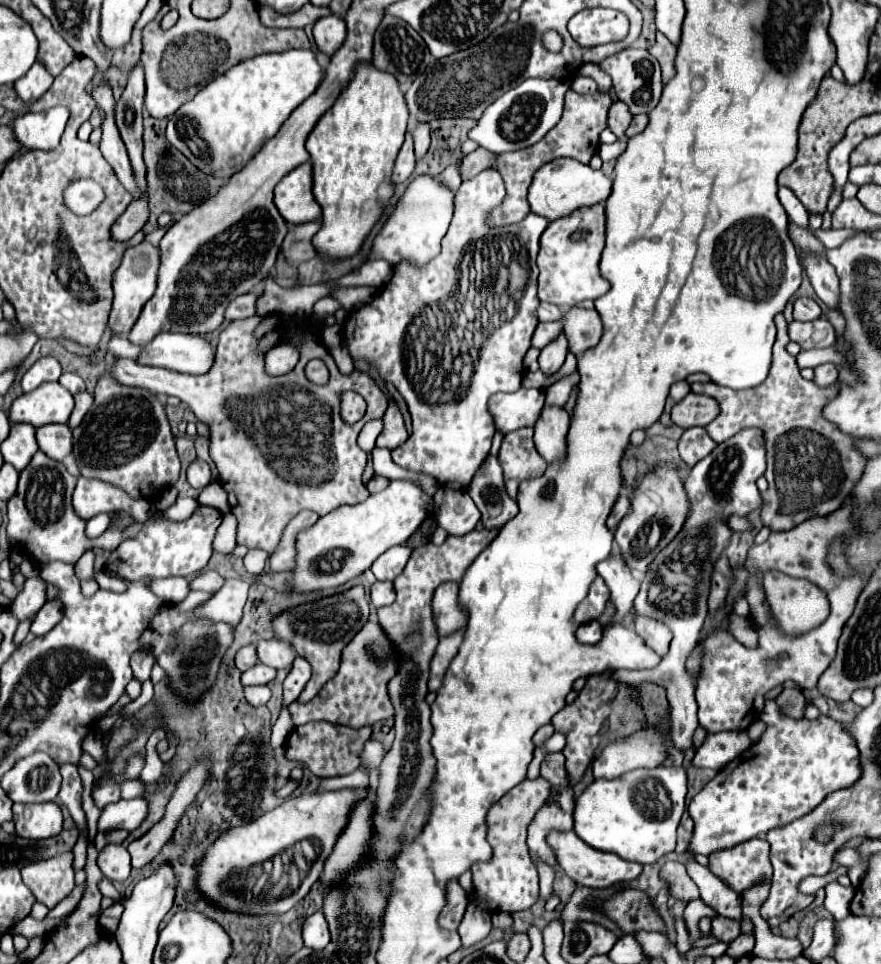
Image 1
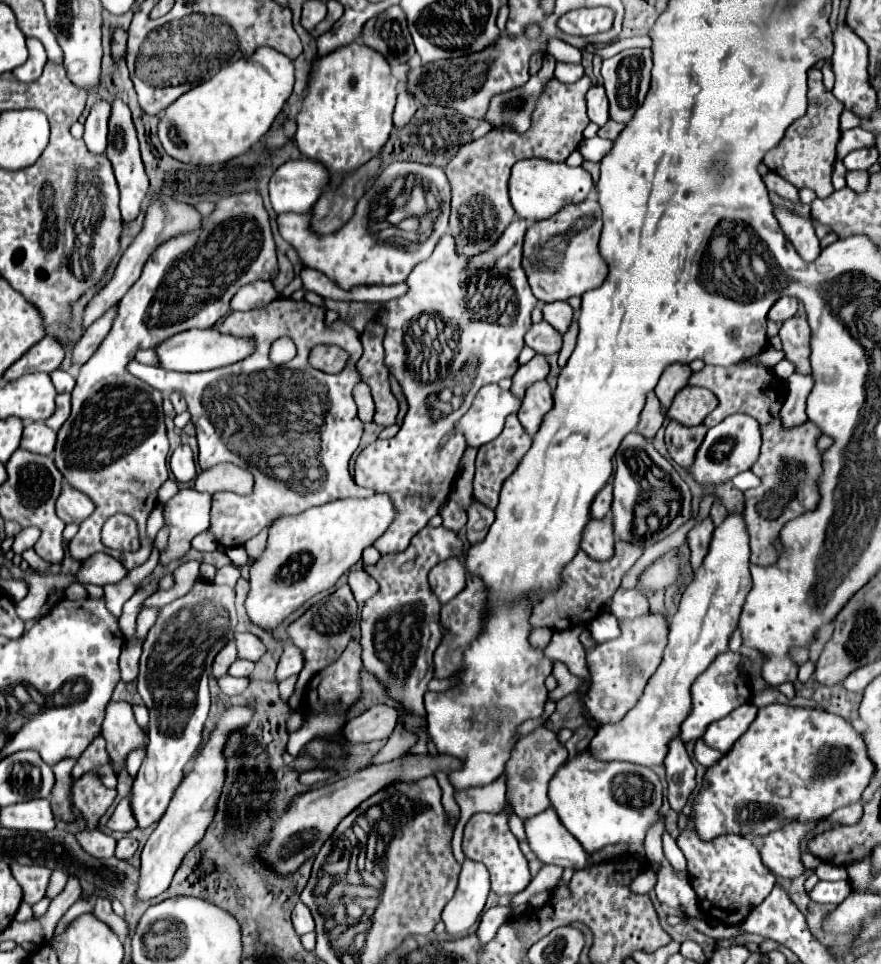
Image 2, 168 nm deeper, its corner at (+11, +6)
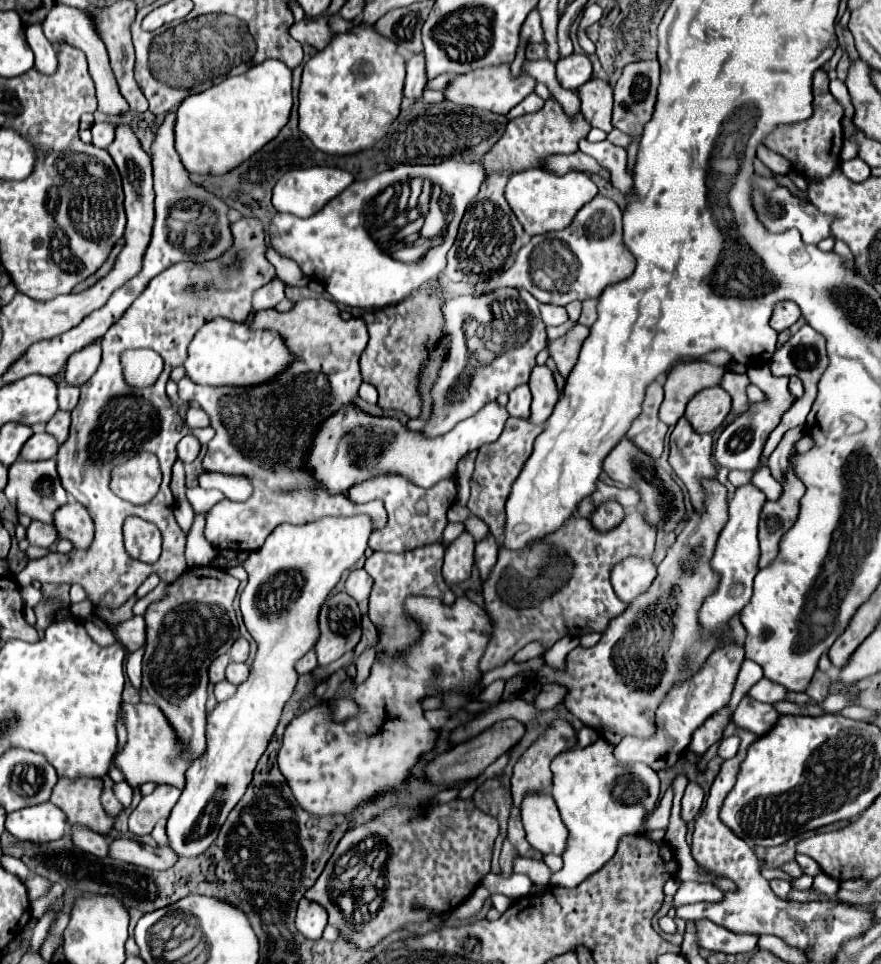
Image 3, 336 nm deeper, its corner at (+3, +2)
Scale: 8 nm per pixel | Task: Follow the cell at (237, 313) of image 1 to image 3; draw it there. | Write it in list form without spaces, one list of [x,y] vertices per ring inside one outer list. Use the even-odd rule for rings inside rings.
[[[273,280],[265,286],[261,286],[253,296],[253,310],[267,310],[279,304],[285,298],[285,284],[281,280]]]

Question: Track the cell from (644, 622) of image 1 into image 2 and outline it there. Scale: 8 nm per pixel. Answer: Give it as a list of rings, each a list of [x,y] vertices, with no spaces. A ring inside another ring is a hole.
[[[637,588],[631,590],[617,590],[611,598],[611,614],[619,620],[635,620],[649,612],[649,602],[645,594],[641,594]]]

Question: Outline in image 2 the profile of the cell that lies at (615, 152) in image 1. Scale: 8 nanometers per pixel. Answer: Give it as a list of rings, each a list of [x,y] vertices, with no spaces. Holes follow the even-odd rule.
[[[595,136],[591,140],[583,140],[577,150],[583,154],[585,160],[589,160],[589,162],[601,162],[601,158],[611,150],[611,144],[613,144],[611,140]]]

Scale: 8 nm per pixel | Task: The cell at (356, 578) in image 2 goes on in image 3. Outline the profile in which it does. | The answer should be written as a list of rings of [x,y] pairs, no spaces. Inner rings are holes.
[[[351,570],[345,580],[345,592],[349,596],[353,596],[357,602],[361,602],[361,600],[369,598],[371,584],[373,584],[373,580],[369,578],[369,574],[365,574],[365,570]]]

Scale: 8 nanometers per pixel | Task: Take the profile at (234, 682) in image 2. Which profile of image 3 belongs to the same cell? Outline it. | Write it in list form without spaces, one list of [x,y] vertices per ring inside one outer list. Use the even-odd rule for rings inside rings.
[[[223,680],[223,682],[219,682],[219,684],[215,684],[215,698],[217,698],[217,702],[221,702],[221,700],[225,700],[225,698],[231,698],[233,694],[235,694],[235,690],[237,690],[237,686],[233,686],[231,682],[227,682],[227,680]]]

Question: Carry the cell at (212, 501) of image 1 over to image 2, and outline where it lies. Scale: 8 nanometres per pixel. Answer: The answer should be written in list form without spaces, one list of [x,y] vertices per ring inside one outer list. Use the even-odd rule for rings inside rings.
[[[219,464],[209,470],[203,470],[195,478],[195,488],[199,492],[207,492],[211,496],[221,490],[249,494],[253,490],[253,480],[251,480],[251,472],[247,472],[235,464]]]

